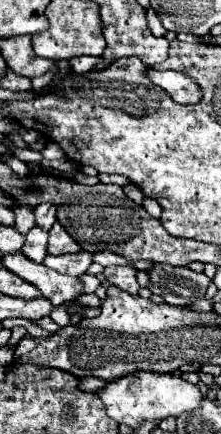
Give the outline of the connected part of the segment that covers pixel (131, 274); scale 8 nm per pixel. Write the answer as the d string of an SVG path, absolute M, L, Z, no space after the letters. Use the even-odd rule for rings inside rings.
M125 265L125 267L107 267L103 273L105 273L105 279L111 285L115 285L115 287L127 291L127 293L131 293L133 297L135 295L139 297L139 289L141 287L137 283L137 269L129 267L129 265Z

